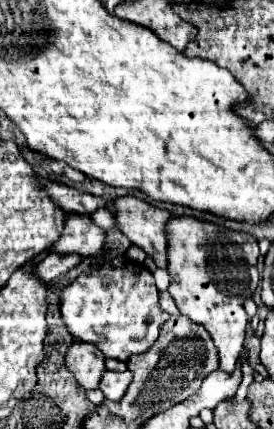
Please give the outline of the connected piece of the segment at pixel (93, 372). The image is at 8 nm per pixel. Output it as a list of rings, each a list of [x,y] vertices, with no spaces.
[[[74,340],[66,352],[66,368],[76,376],[82,388],[98,388],[98,380],[106,372],[104,356],[94,344]]]

